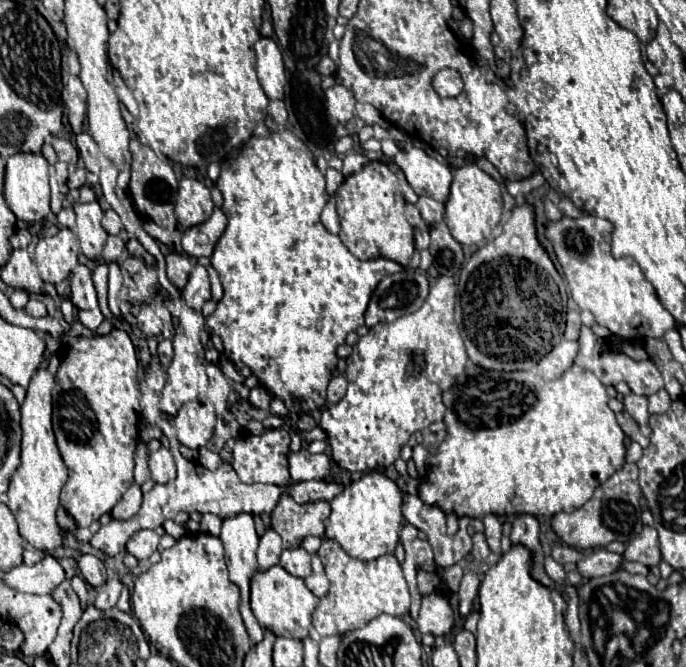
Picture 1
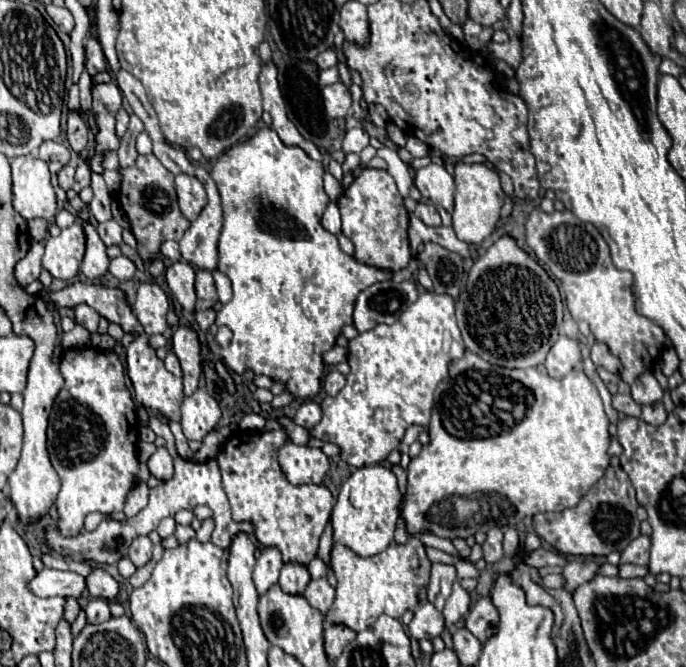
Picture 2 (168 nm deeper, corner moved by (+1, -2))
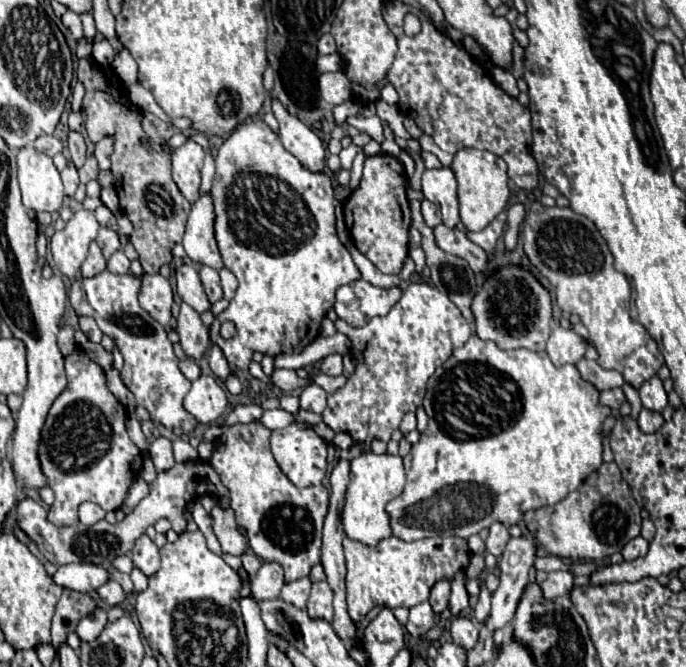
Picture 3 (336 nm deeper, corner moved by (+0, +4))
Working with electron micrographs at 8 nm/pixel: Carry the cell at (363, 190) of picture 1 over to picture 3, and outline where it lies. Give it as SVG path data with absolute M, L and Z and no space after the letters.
M371 156L365 160L363 168L363 178L357 190L351 192L349 200L343 204L343 214L345 214L345 226L353 236L355 246L385 274L399 274L401 266L409 254L409 226L411 226L411 210L405 194L405 170L401 162L393 156Z

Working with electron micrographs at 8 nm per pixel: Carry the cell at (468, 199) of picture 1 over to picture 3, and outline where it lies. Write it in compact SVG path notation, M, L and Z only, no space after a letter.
M463 148L455 154L451 170L459 182L459 214L461 222L469 232L483 230L505 206L509 200L509 186L507 186L507 164L503 158L477 150L477 148Z

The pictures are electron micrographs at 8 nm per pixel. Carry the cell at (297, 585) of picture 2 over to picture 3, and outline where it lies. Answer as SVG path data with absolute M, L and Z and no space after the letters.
M309 578L293 580L293 582L287 582L281 588L281 598L285 602L291 602L297 608L305 608L307 598L309 598L309 590L311 590L311 580Z

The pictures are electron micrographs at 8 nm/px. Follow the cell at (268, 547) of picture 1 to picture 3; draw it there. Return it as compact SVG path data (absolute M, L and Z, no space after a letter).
M263 562L253 578L251 594L255 600L273 600L279 598L283 584L283 568L273 562Z

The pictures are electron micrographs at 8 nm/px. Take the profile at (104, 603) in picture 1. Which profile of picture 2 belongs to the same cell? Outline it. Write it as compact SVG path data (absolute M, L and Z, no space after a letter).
M92 598L88 602L88 606L84 608L86 612L86 622L88 624L102 624L106 620L110 620L110 610L108 610L108 602L100 600L100 598Z

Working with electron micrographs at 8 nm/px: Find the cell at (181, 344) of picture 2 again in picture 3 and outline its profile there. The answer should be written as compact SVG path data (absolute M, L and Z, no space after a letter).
M181 304L181 312L177 316L177 334L179 334L179 344L183 352L193 360L199 362L209 346L209 330L203 326L199 314L189 306Z

